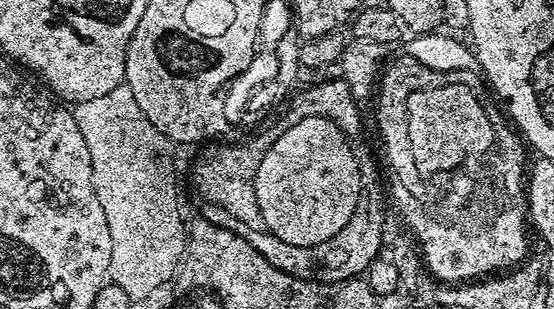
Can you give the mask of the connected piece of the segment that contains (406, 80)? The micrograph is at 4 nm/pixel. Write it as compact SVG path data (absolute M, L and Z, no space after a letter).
M406 52L400 53L400 57L390 59L383 72L380 74L379 84L376 87L376 97L373 104L375 110L375 124L379 136L383 142L383 148L390 166L393 168L392 175L394 179L400 181L407 178L407 170L415 170L415 182L420 181L424 175L417 168L416 161L413 157L412 144L409 137L409 122L407 112L407 100L413 92L432 90L433 88L443 88L458 85L465 85L471 89L478 89L481 78L478 71L469 70L451 70L437 71L429 66L425 66L415 60L413 56Z

